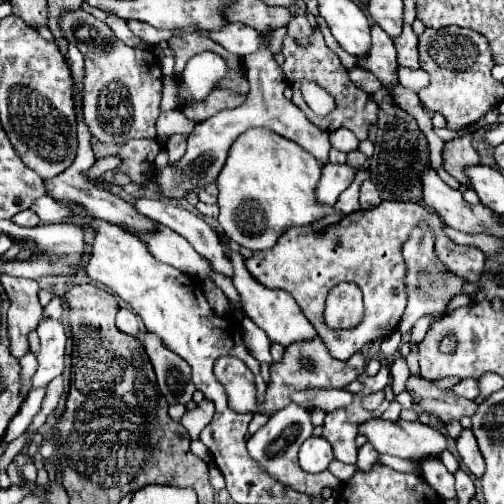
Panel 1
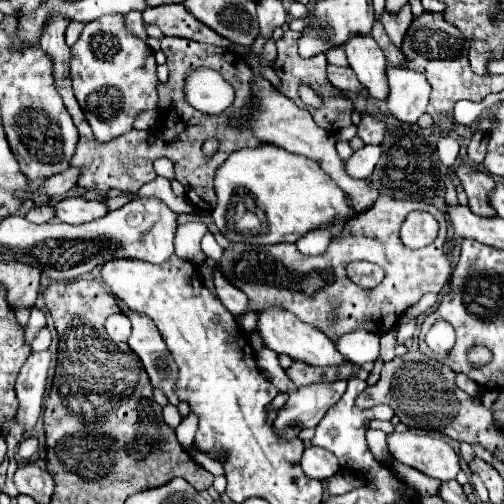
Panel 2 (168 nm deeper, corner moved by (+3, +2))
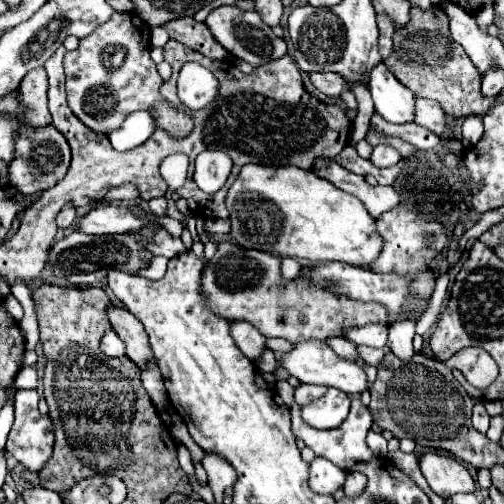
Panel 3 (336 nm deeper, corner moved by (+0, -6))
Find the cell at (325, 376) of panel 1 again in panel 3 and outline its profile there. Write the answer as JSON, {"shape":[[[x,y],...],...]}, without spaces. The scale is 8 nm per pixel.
{"shape":[[[300,384],[296,390],[294,390],[294,396],[296,396],[296,404],[308,404],[320,396],[324,396],[328,388],[324,386],[316,386],[316,384]]]}

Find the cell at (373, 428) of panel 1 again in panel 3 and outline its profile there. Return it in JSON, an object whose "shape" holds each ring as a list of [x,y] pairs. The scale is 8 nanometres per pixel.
{"shape":[[[426,452],[420,456],[420,470],[430,488],[444,500],[458,492],[474,492],[472,474],[454,456]]]}

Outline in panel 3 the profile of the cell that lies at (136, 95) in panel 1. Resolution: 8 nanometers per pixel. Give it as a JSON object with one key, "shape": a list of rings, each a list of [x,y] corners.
{"shape":[[[116,12],[106,24],[96,28],[96,32],[82,38],[80,46],[74,52],[66,52],[66,56],[64,56],[64,72],[66,72],[68,106],[94,132],[110,134],[112,130],[122,126],[122,122],[126,120],[128,114],[136,111],[150,112],[154,118],[154,127],[166,130],[174,138],[188,136],[194,127],[190,115],[182,110],[172,108],[158,92],[160,84],[162,84],[162,78],[156,72],[156,64],[150,58],[150,28],[134,12],[124,12],[124,14]]]}

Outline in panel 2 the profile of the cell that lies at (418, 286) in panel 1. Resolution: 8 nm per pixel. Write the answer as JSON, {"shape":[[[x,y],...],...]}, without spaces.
{"shape":[[[413,211],[401,226],[401,240],[409,248],[427,246],[437,237],[439,224],[429,213]]]}

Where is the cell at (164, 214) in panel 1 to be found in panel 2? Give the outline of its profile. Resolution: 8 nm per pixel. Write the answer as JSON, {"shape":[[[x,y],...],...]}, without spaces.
{"shape":[[[215,268],[215,292],[217,292],[217,298],[221,300],[221,304],[233,314],[233,318],[235,320],[239,320],[241,316],[245,316],[247,314],[247,302],[249,300],[245,300],[245,294],[241,292],[241,290],[237,290],[237,288],[233,288],[223,276],[221,276],[221,272],[217,272],[217,268]]]}

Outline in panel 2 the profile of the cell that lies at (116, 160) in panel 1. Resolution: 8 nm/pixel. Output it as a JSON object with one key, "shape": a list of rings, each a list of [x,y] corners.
{"shape":[[[67,168],[65,172],[47,178],[47,180],[37,188],[37,192],[39,192],[41,196],[47,196],[47,198],[65,196],[65,194],[67,194],[69,190],[73,190],[73,186],[77,184],[77,176],[79,176],[79,168]]]}

